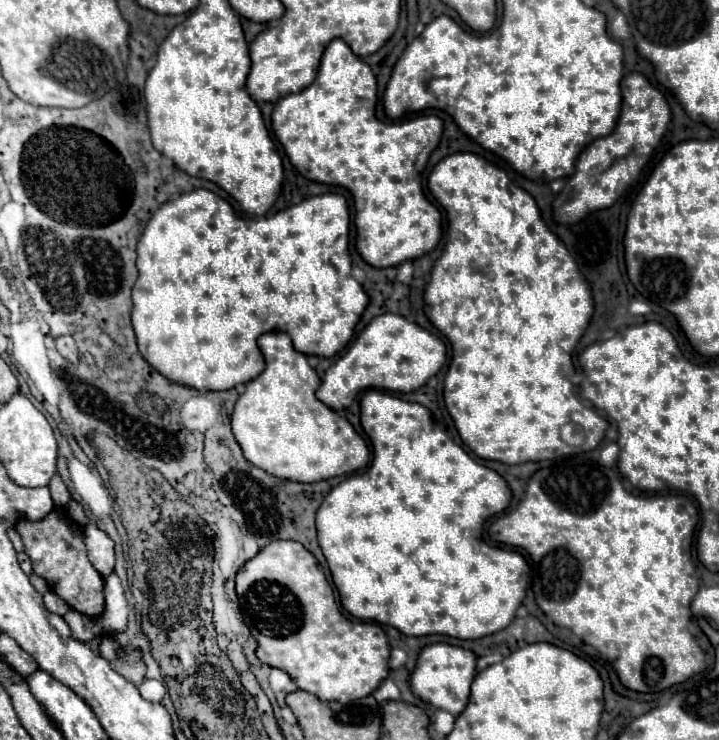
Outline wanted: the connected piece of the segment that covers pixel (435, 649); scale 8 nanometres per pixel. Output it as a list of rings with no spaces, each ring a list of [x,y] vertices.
[[[446,643],[428,645],[418,655],[414,673],[410,675],[410,689],[424,703],[430,703],[452,715],[460,715],[470,697],[470,683],[476,675],[474,667],[476,667],[476,657],[472,651],[466,651],[454,645],[446,645]]]

